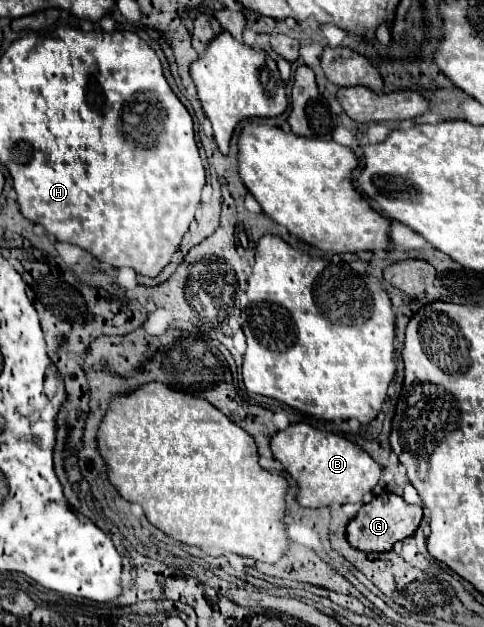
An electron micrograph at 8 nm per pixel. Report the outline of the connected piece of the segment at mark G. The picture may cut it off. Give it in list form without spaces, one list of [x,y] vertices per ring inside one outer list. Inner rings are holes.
[[[384,492],[380,496],[374,496],[372,502],[362,504],[358,514],[350,520],[350,524],[346,528],[346,538],[348,538],[350,546],[354,546],[362,552],[388,552],[394,546],[394,542],[400,542],[400,540],[412,536],[414,530],[418,528],[420,520],[422,520],[420,506],[412,506],[412,504],[404,502],[404,498],[398,494]]]

